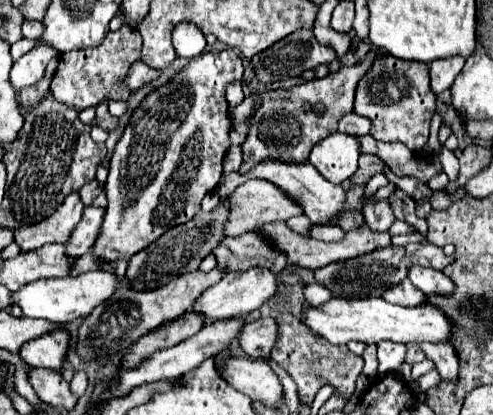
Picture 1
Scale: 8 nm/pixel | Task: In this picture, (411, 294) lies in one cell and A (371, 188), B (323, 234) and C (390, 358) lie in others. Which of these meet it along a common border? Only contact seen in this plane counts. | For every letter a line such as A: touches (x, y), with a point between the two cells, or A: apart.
A: apart
B: apart
C: apart

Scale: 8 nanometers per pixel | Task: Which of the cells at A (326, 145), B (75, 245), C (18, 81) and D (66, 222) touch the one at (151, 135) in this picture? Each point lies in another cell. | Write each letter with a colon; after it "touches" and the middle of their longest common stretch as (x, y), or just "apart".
A: apart
B: touches (99, 229)
C: apart
D: apart

